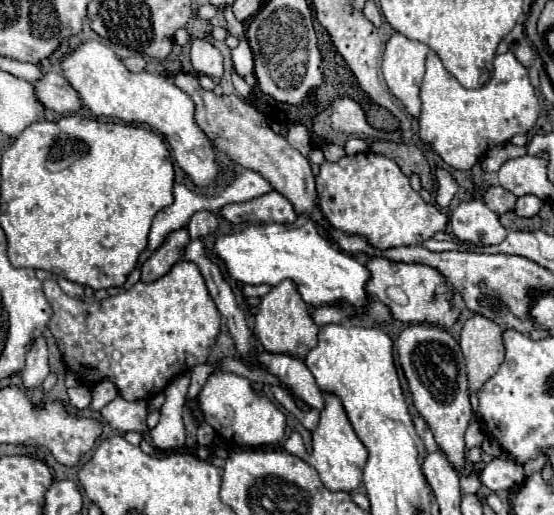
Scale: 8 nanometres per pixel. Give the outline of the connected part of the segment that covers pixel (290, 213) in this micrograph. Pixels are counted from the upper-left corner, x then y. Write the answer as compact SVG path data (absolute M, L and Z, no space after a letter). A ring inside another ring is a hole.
M272 190L264 196L258 196L248 202L240 204L226 204L218 212L230 224L240 222L278 222L278 224L292 224L296 220L294 206L288 198L280 192Z

